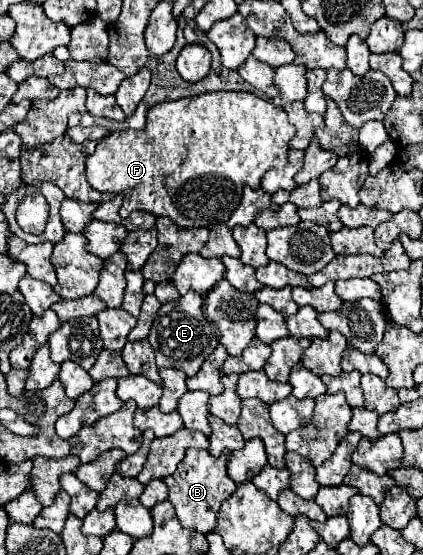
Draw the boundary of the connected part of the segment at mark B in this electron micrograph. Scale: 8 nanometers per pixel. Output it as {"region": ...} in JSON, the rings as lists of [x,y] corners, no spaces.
{"region":[[[189,448],[185,450],[185,458],[181,460],[175,474],[165,478],[165,484],[169,486],[169,502],[175,506],[177,518],[183,528],[191,528],[201,534],[207,534],[215,528],[217,508],[237,488],[237,484],[225,472],[227,458],[229,458],[229,452],[223,452],[221,456],[211,456],[207,450]]]}

